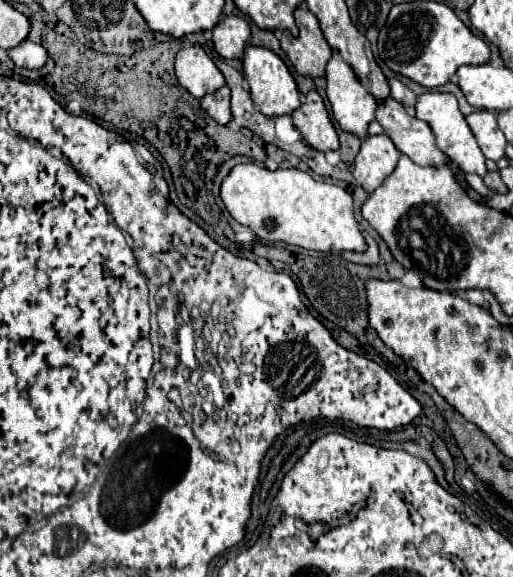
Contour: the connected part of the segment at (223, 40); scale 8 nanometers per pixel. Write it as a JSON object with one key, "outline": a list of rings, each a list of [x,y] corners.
{"outline":[[[222,17],[222,21],[214,27],[214,49],[224,59],[240,59],[250,39],[250,25],[242,17]]]}

